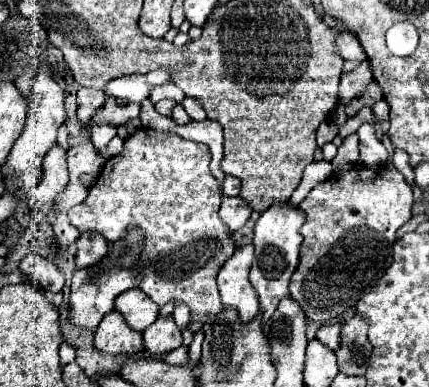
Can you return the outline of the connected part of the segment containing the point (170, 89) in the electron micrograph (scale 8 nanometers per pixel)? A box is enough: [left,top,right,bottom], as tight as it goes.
[149,83,185,103]

